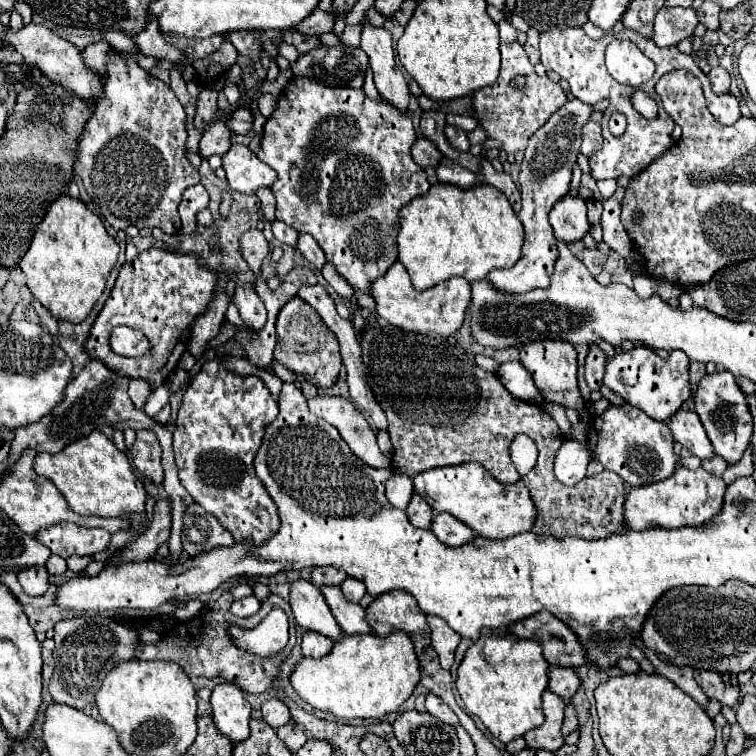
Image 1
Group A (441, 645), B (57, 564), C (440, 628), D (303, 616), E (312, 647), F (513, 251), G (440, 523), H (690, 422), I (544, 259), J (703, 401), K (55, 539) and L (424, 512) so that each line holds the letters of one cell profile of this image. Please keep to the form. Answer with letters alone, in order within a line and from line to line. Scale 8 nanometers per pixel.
A C
B
D
E
F
G
H
I
J
K
L

